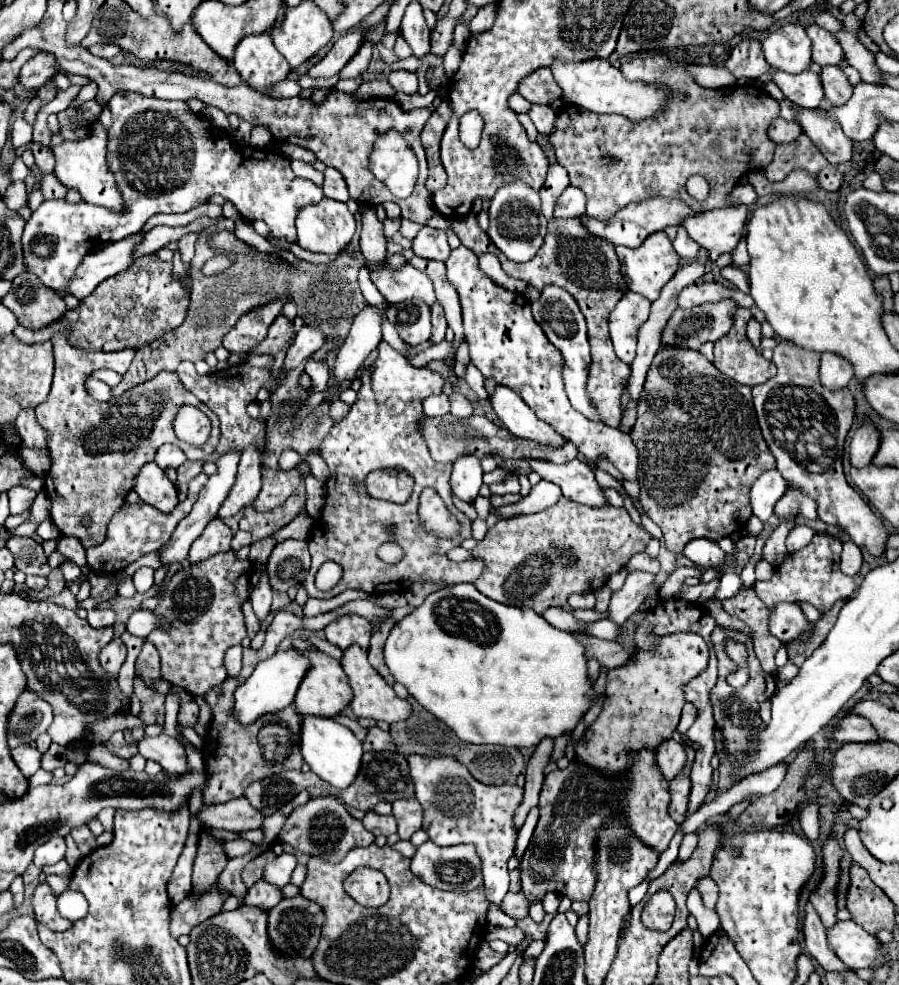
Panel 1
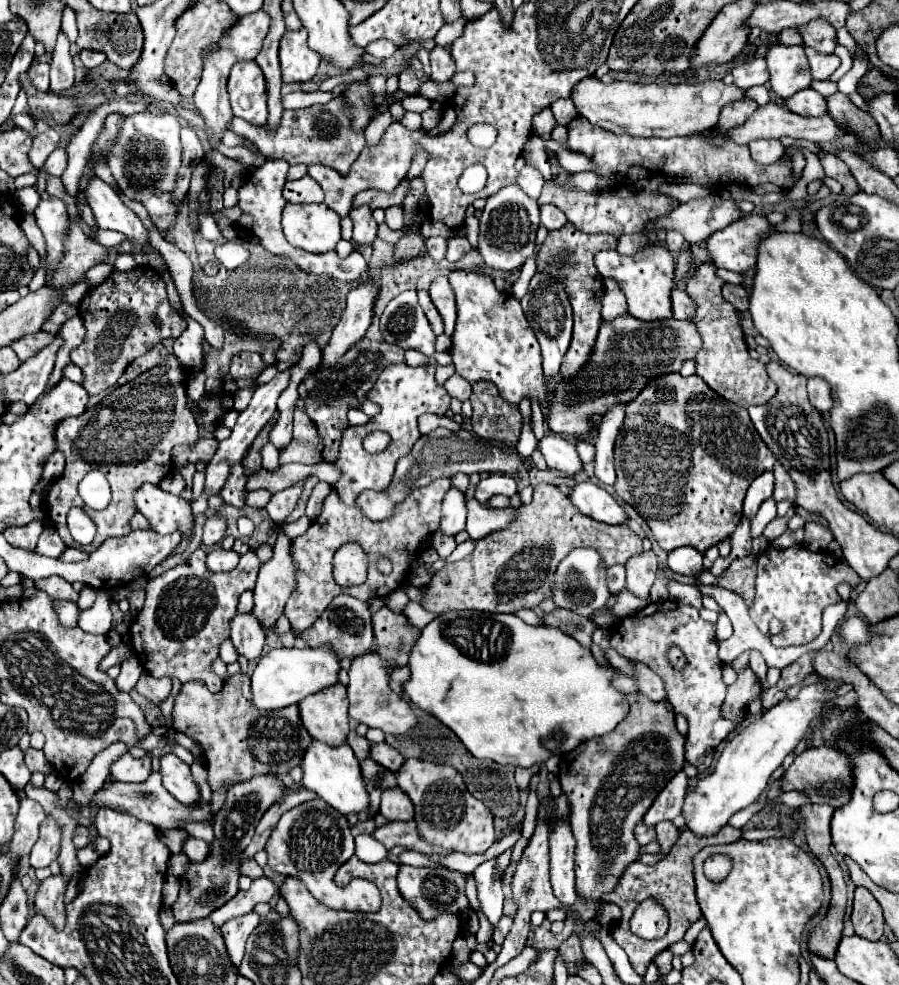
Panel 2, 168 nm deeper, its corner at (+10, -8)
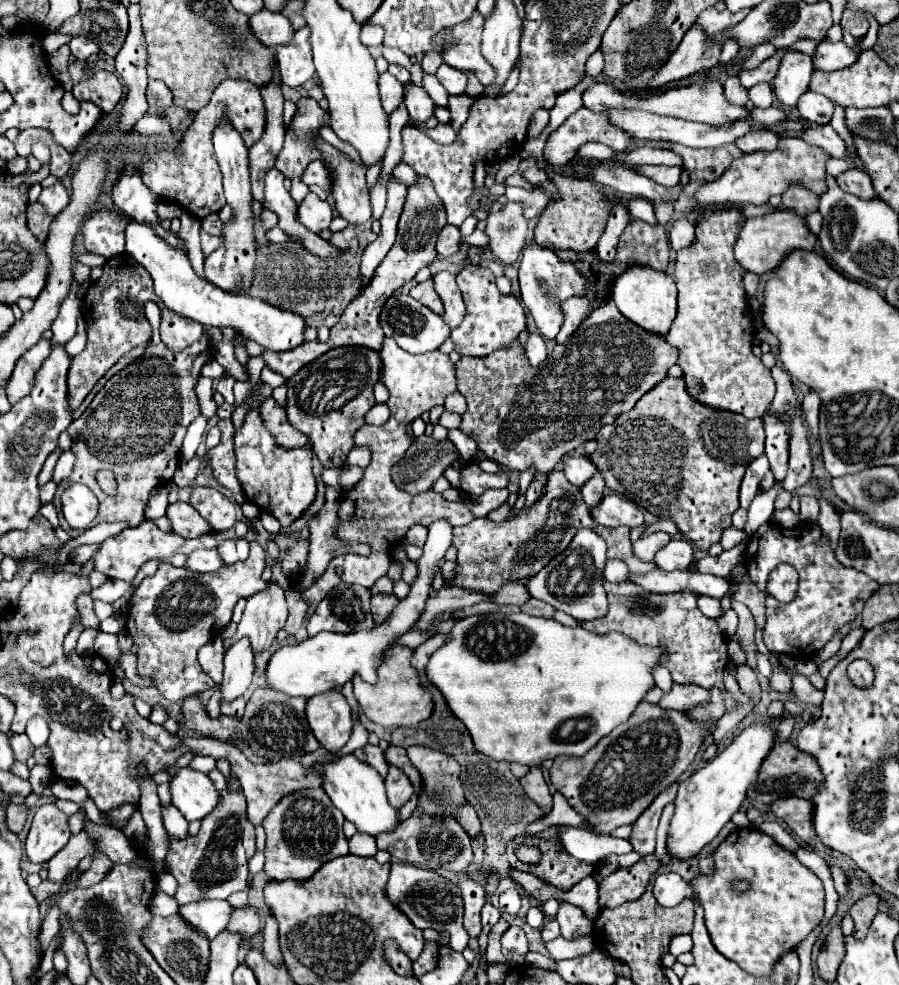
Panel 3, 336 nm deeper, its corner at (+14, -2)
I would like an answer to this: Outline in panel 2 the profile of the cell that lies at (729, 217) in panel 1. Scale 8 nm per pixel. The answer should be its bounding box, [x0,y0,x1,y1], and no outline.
[704,213,770,273]

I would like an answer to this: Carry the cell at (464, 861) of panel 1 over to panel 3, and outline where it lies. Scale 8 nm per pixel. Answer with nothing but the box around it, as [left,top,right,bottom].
[386,863,468,951]

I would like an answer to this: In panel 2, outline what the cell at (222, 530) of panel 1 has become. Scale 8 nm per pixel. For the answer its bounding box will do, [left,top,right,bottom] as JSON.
[202,515,226,547]

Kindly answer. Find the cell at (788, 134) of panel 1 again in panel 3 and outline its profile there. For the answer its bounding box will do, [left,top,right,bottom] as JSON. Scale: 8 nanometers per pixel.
[736,131,778,153]

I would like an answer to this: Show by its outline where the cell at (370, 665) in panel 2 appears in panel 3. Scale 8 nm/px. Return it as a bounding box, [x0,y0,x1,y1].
[354,645,434,727]

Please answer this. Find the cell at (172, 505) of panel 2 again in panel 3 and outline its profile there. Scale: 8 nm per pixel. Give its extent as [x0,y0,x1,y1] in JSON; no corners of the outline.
[166,501,216,539]

